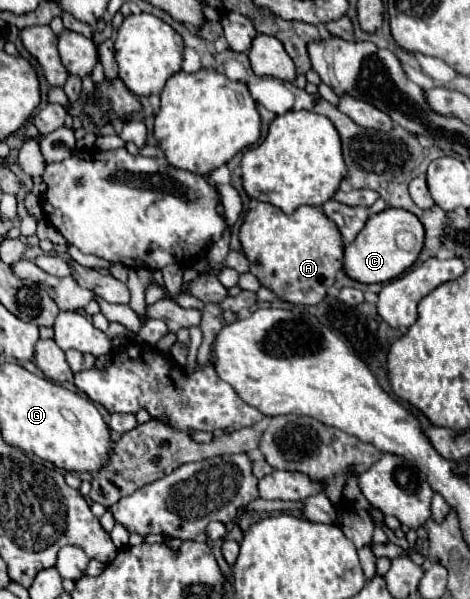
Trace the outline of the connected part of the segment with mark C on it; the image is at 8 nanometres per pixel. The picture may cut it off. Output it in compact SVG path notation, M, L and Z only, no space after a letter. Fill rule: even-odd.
M386 208L380 214L370 216L366 226L362 228L362 232L356 236L356 240L344 248L344 260L342 260L344 272L352 280L362 282L362 284L388 282L388 280L400 276L404 270L408 270L416 262L416 258L422 250L422 242L424 242L424 228L414 214L400 210L400 208ZM400 232L408 232L414 236L414 248L412 250L404 250L398 246L396 236Z

